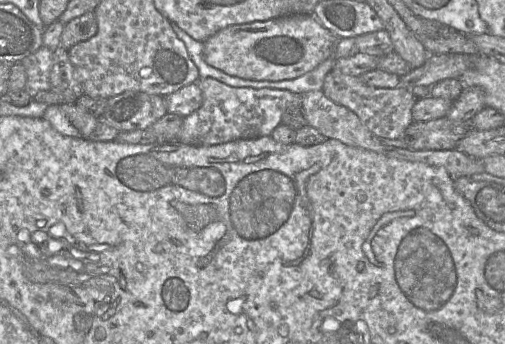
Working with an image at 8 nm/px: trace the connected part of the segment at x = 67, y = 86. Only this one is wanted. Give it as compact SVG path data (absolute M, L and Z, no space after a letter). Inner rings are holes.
M58 47L53 53L50 83L50 91L60 95L66 103L75 103L83 95L83 89L74 76L68 51L62 47Z

